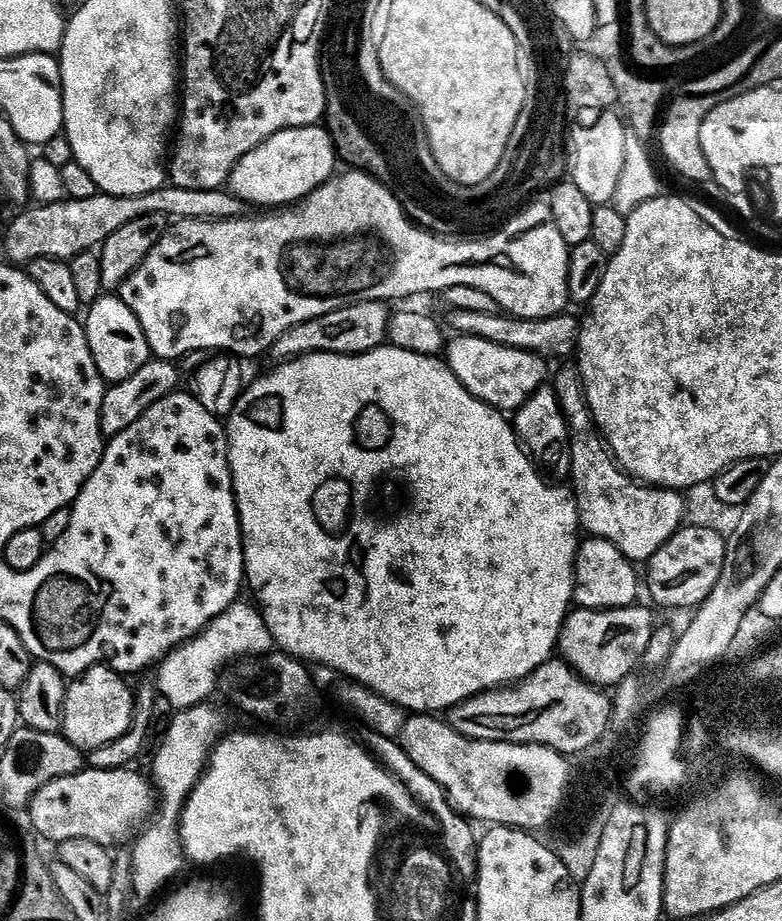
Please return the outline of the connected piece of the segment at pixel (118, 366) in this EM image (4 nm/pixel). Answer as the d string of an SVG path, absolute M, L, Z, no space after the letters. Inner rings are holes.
M102 294L91 301L89 308L92 309L88 312L88 320L86 319L92 355L105 377L114 382L138 374L138 370L142 370L142 366L146 366L148 361L153 359L148 335L144 332L138 314L132 309L131 303L123 295L120 296Z

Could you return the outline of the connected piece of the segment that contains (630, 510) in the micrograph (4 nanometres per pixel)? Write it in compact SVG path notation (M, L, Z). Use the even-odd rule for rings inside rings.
M587 407L571 413L570 422L575 432L572 441L570 468L580 479L581 509L585 527L593 537L605 537L633 561L647 562L652 555L685 523L686 500L674 488L649 486L633 478L617 461L598 431L594 417Z

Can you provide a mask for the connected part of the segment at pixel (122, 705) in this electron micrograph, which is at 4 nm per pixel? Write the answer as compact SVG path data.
M101 662L89 668L88 671L79 673L76 680L67 685L64 698L64 715L62 717L62 732L77 748L81 750L95 750L106 746L110 742L122 738L122 734L128 733L132 725L132 718L136 715L138 700L132 697L132 688L115 672L115 667L107 668L107 663Z

